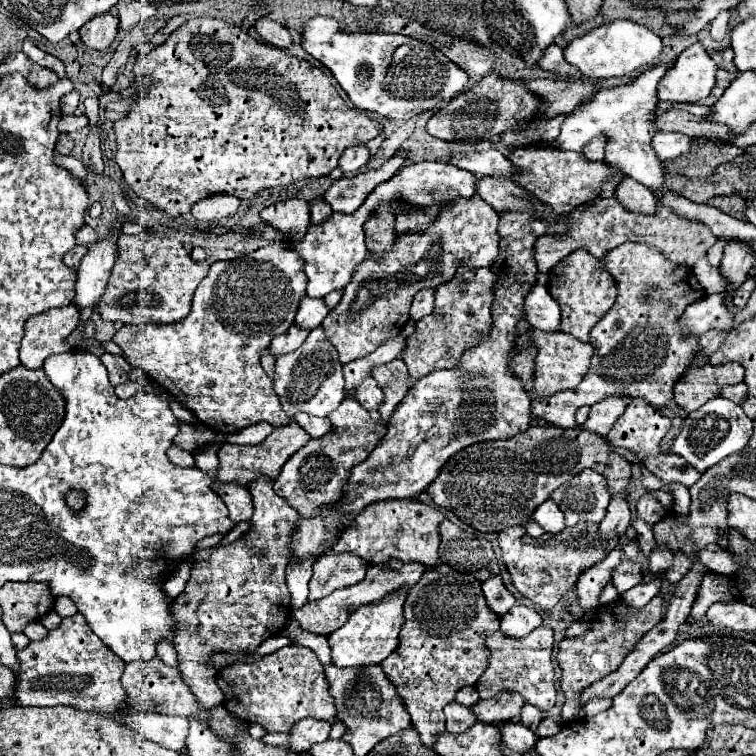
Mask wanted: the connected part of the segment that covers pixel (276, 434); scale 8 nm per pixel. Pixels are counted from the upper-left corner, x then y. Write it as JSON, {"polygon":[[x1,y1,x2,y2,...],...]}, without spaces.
{"polygon":[[290,421,290,425,284,427,276,427,262,443,258,445,237,445,224,443,218,451,218,481,222,485,226,483,238,483,248,487,252,481,260,479,260,477,272,477,276,479,280,475,282,465,288,461,290,455,294,455,300,447,304,447,310,441,308,433,304,433,304,429,296,423]]}

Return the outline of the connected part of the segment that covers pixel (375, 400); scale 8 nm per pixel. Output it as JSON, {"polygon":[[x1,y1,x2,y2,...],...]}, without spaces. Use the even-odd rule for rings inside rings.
{"polygon":[[368,377,368,379,364,379,362,383,356,385,354,399,358,399,368,411,378,409,378,405,382,403,382,397,384,397,384,393,382,393,382,389,378,387,378,383,372,377]]}

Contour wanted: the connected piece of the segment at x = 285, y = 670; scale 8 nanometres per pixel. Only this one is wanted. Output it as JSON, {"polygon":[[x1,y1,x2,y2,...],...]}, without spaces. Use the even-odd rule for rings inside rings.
{"polygon":[[288,645,284,649,278,649,276,653,270,653,266,657,260,657,252,663,236,663,222,669,222,673,216,677,216,683,224,691,224,707,236,715,242,721,252,721,262,725,268,733,290,733,292,725,298,723,304,717,314,717,322,721,334,721,334,699,328,691,328,681,324,675,324,667,318,661,316,653,302,645]]}

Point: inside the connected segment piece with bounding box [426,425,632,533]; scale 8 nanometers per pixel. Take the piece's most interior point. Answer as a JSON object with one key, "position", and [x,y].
{"position":[490,486]}

